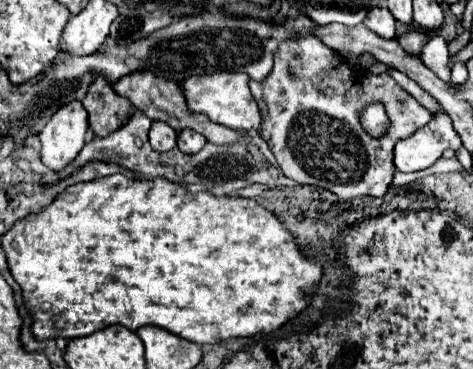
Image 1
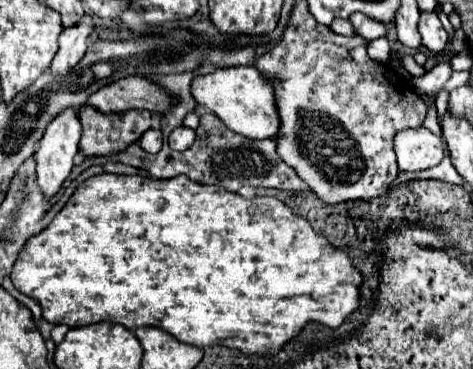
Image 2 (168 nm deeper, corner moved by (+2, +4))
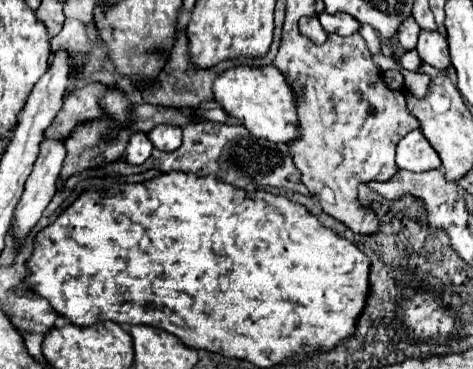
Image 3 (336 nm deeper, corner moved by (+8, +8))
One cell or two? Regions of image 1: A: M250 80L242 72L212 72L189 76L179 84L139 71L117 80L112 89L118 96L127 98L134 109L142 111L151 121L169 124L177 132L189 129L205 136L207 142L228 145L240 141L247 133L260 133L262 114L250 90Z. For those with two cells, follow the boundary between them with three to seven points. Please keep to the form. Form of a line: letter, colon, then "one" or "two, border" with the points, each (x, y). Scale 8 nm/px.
A: two, border (180, 84), (187, 106), (192, 111), (203, 112), (216, 123), (246, 133)

